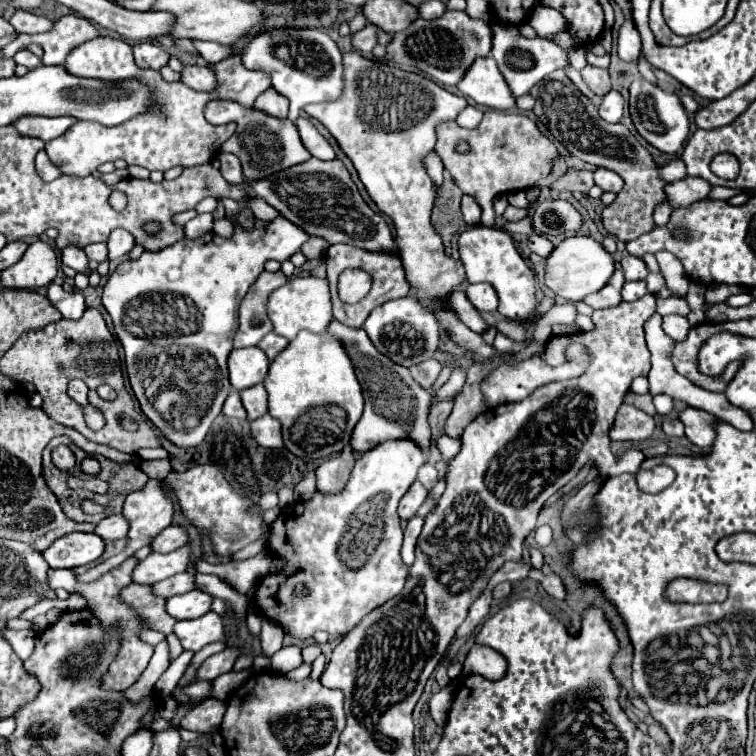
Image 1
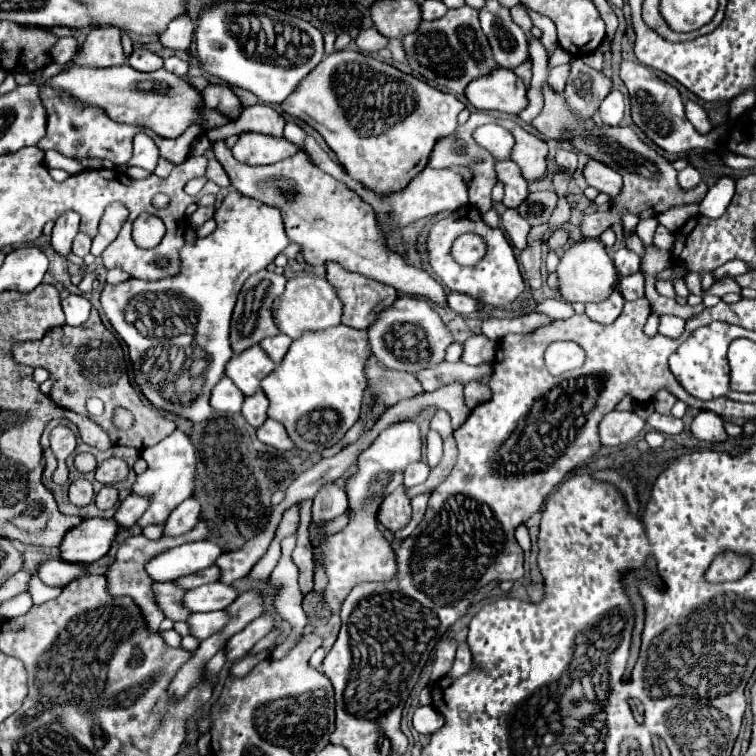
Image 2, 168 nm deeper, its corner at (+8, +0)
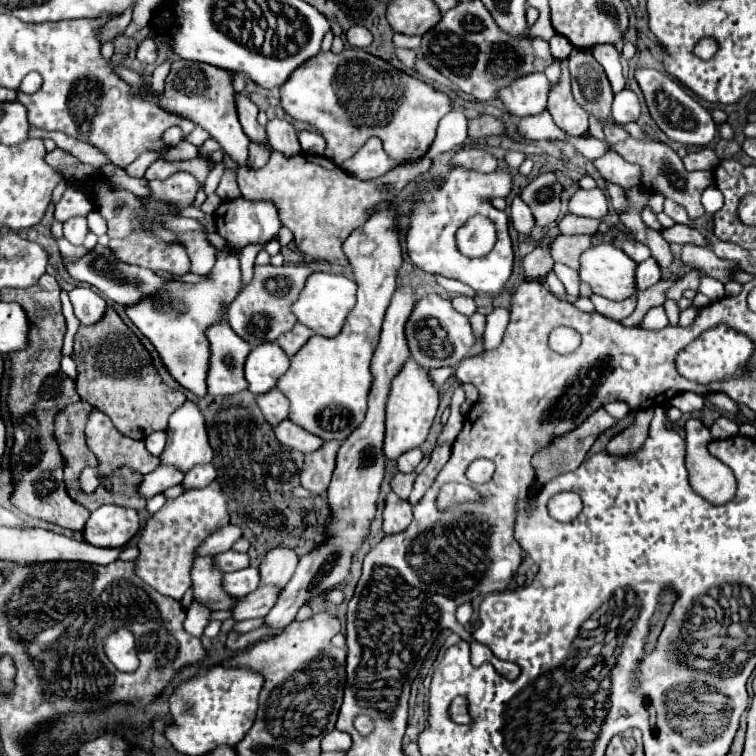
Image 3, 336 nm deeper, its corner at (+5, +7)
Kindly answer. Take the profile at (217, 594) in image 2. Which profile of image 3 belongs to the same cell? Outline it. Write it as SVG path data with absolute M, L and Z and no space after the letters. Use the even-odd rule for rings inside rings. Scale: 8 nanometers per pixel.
M243 568L231 574L225 574L223 578L223 588L231 596L247 596L249 592L259 588L259 568Z

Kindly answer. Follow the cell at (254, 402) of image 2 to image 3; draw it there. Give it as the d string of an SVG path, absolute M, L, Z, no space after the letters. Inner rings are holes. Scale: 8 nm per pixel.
M277 388L267 392L267 394L261 394L257 396L257 404L259 408L263 410L263 416L265 420L275 426L275 424L281 424L287 416L289 416L289 400L283 396L283 392L279 392Z

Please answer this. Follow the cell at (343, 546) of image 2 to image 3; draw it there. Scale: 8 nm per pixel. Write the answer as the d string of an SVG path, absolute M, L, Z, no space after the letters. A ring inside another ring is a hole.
M407 360L399 374L391 382L391 390L387 396L387 434L385 434L385 456L389 460L397 460L403 452L417 448L429 434L433 418L439 406L439 390L429 378L429 370L415 364L415 360Z

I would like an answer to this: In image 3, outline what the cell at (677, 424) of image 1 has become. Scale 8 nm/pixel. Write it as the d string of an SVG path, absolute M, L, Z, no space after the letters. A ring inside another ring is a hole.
M689 418L685 422L685 446L687 446L687 456L685 456L685 466L689 472L689 484L691 488L705 498L711 504L725 504L729 500L735 498L735 490L737 490L737 480L731 474L731 470L727 468L727 464L719 462L715 456L711 456L711 452L707 450L709 442L711 442L711 432L709 426L705 426L699 418Z

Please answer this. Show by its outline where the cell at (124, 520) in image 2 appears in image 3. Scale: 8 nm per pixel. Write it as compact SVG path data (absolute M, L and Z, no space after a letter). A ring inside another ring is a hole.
M161 464L157 470L153 470L143 478L139 494L145 498L151 498L179 482L183 482L183 472L179 472L179 468L171 468L171 464Z

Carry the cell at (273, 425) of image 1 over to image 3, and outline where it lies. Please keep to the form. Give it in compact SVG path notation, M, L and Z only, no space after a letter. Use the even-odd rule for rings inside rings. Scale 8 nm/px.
M291 420L281 422L275 428L275 436L277 436L277 440L281 444L285 444L289 448L295 448L295 450L299 450L303 454L311 454L311 452L315 452L315 450L319 450L323 446L323 438L299 428Z

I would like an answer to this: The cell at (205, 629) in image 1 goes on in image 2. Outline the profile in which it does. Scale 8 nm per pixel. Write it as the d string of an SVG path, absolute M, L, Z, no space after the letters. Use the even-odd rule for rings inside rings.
M212 611L212 613L192 613L186 623L190 627L190 635L198 641L204 641L206 637L218 633L228 621L226 611Z

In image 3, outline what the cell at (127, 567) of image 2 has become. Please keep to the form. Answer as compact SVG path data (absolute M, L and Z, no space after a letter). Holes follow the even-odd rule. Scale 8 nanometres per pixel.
M213 480L207 488L201 490L191 488L191 492L183 492L177 498L169 498L165 506L157 514L153 514L145 524L145 528L141 530L137 542L141 554L135 560L137 574L157 592L181 600L187 588L191 586L191 564L195 562L195 548L207 536L211 536L211 532L217 532L227 524L229 524L227 496L217 480Z

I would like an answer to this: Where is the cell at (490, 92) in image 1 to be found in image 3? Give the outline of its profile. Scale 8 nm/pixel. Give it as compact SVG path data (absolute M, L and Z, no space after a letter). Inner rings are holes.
M531 74L515 80L511 86L499 92L505 108L519 116L537 116L547 110L547 96L551 92L551 82L545 74Z

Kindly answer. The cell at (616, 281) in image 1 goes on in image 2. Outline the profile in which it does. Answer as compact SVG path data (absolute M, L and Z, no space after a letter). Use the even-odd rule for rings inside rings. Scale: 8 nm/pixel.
M618 289L612 291L612 295L604 303L586 303L586 315L596 323L612 323L620 315L624 307L624 297Z

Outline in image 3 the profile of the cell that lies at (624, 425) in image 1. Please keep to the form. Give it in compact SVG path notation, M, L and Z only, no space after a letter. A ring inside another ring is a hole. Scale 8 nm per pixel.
M599 408L583 424L567 432L567 436L555 436L555 440L551 440L545 450L535 452L535 460L531 460L537 482L545 484L555 478L555 474L575 470L585 460L595 438L615 422L615 418Z

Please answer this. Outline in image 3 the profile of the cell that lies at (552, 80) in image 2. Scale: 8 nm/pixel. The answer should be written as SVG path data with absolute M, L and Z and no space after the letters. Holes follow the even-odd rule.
M561 68L561 82L549 94L549 114L553 122L569 136L581 136L587 130L587 112L575 102L569 84L569 70Z

